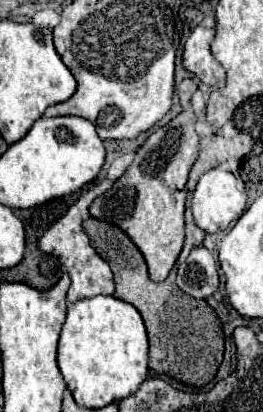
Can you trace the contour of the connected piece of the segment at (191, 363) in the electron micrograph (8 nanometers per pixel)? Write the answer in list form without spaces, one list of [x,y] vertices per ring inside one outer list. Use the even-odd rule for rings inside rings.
[[[88,218],[84,220],[82,228],[88,234],[92,248],[112,268],[116,282],[114,296],[136,306],[136,310],[144,318],[150,340],[150,368],[194,388],[202,388],[204,384],[208,384],[216,376],[224,355],[224,332],[214,308],[208,306],[206,300],[196,300],[184,294],[176,286],[174,274],[170,274],[164,282],[152,282],[140,250],[116,226],[96,218]]]

